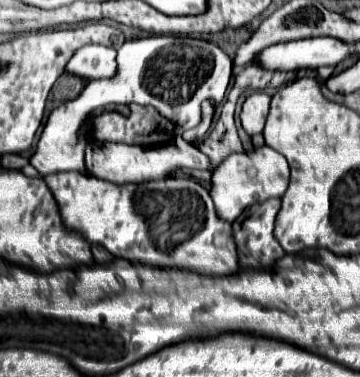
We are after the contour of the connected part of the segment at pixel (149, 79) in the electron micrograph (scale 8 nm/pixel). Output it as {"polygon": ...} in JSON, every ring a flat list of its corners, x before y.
{"polygon":[[148,36,148,38,140,38,140,40,128,40,120,46,118,56,116,56,116,76,112,76,112,80,92,80,88,82,88,86,84,88,84,92,76,98,70,100,62,106,58,106,56,110,52,110,52,114,48,116,48,122,42,130,42,136,38,140,38,146,34,152,34,156,30,158,32,166,36,170,40,170,44,176,52,174,52,172,64,172,64,170,76,170,76,172,84,172,84,138,82,138,82,128,84,128,84,120,92,114,92,110,96,108,106,108,106,106,116,106,116,104,150,104,154,106,162,116,170,118,180,130,188,130,194,128,202,122,202,102,208,100,208,84,212,84,212,76,216,66,224,66,224,62,232,62,230,56,218,48,212,42,206,40,198,40,198,38,188,38,188,36]]}

